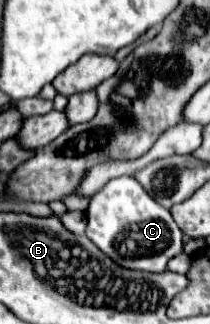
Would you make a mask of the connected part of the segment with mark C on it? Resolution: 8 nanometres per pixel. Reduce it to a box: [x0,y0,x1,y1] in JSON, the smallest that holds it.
[87,177,183,273]

